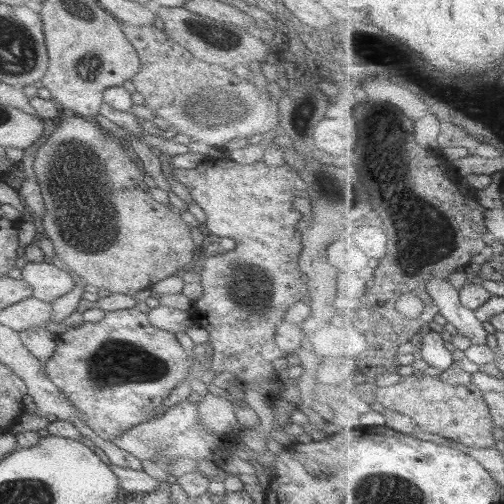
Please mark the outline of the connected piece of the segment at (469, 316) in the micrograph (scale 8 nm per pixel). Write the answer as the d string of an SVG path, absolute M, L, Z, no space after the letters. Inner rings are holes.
M432 278L426 286L430 298L439 307L440 314L453 325L458 333L472 340L474 345L485 345L487 330L481 326L476 311L467 308L460 299L457 290L449 279Z

